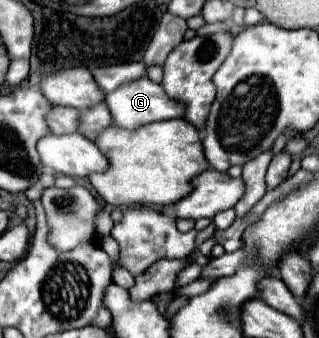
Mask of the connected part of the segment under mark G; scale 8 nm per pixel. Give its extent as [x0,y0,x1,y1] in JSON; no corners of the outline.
[106,77,182,129]

